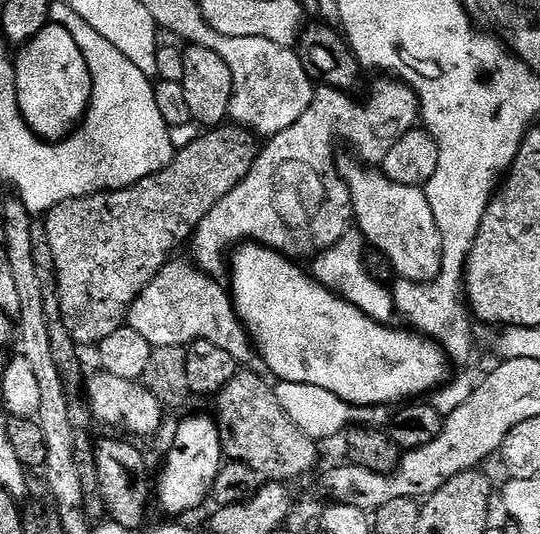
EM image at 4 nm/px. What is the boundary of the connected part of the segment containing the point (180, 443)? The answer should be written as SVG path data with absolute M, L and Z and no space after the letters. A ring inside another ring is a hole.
M210 415L191 416L188 420L183 420L175 428L175 437L171 440L171 449L167 452L167 461L163 464L163 469L159 472L159 488L157 484L157 496L159 492L159 508L163 512L168 512L168 517L183 518L186 512L191 512L194 508L199 508L203 503L208 503L209 497L214 490L214 483L217 482L219 469L223 467L225 457L221 446L221 434L219 426Z

